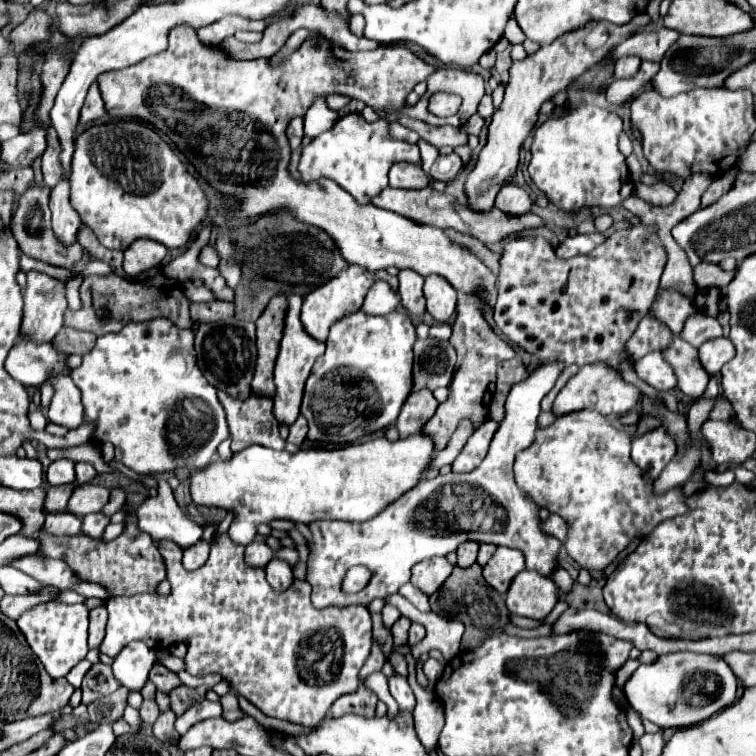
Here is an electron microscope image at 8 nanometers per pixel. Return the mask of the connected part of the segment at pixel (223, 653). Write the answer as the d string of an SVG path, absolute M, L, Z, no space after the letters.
M226 534L212 546L208 562L194 572L184 570L182 548L176 542L160 540L158 550L166 564L170 594L110 598L106 602L108 628L104 642L99 646L102 654L114 658L120 648L132 640L142 640L152 650L166 650L176 642L186 642L186 672L192 676L220 674L230 682L232 694L248 698L266 716L302 726L320 724L336 698L358 688L360 666L366 662L372 648L372 620L366 606L318 610L310 604L310 586L304 580L294 580L286 592L274 592L264 578L264 570L246 566L244 546L236 546Z

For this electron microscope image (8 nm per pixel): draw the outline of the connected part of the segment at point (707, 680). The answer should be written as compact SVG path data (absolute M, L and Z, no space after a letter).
M676 652L658 656L654 664L642 664L624 686L624 694L630 706L640 712L642 718L654 722L660 728L694 726L736 700L738 678L732 668L712 654Z

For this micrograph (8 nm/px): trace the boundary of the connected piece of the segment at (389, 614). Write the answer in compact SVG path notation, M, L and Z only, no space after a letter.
M386 604L386 606L382 608L382 624L384 624L386 628L392 628L392 624L394 624L398 618L400 618L400 612L398 612L396 606Z

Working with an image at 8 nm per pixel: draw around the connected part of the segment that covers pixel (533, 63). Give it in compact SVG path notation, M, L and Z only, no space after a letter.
M648 14L634 16L628 24L624 26L614 26L614 24L604 24L602 20L584 24L584 28L576 28L576 32L566 32L564 36L556 38L548 46L540 46L534 54L526 56L524 60L514 60L510 68L510 80L504 90L504 100L500 110L492 116L492 122L488 126L488 142L480 152L478 164L474 170L468 174L466 180L466 196L468 196L468 206L476 212L490 210L494 206L494 198L498 190L508 182L510 176L516 174L518 166L518 152L524 142L524 138L532 132L538 110L540 106L550 100L554 94L560 90L568 90L576 82L578 76L582 76L590 66L600 62L608 50L624 42L630 34L640 30L650 22Z

